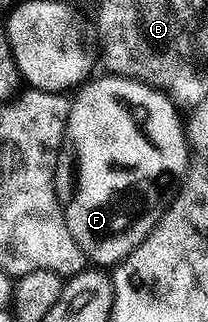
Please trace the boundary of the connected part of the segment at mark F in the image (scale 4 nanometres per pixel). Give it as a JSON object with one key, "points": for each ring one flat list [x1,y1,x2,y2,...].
{"points":[[105,77,87,81,70,103,65,141,69,149,70,146,74,149,78,179,74,182,74,194,67,198,65,195,64,213,68,232,72,232,87,259,99,267,113,268,147,238,152,228,156,228,178,195,178,187,190,168,190,148,183,119,178,119,179,107,167,94,131,78]]}

